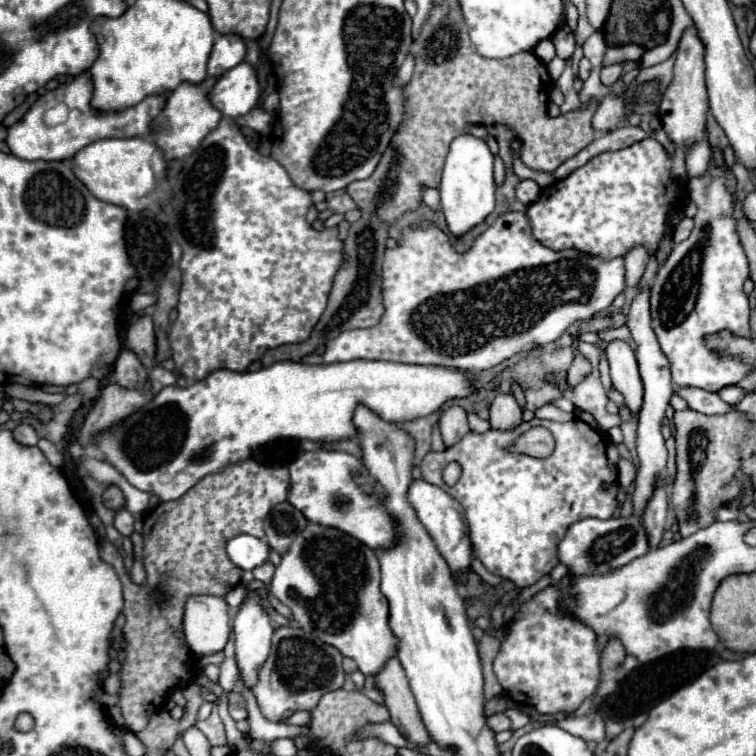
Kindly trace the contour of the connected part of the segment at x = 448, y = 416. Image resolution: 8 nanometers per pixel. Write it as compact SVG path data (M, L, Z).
M451 406L449 410L445 410L439 418L439 430L443 436L445 446L453 446L457 444L467 432L469 432L469 424L467 424L467 412L459 406Z

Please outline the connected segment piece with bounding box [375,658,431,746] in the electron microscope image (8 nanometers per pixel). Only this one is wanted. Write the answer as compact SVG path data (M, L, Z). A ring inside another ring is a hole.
M397 658L389 660L387 666L375 676L375 684L385 696L385 706L391 714L391 722L399 728L399 732L413 744L427 746L431 742L421 716L417 712L417 704L413 700L413 692L409 688L405 670Z

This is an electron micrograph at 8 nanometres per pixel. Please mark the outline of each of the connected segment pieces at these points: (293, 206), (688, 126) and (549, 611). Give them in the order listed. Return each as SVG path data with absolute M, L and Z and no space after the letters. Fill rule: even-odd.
M221 120L201 146L193 156L185 158L185 162L193 162L193 188L179 174L177 194L161 208L167 216L167 228L183 248L179 262L183 272L179 314L171 326L169 344L175 368L189 380L203 380L217 368L245 372L267 350L307 340L327 306L333 278L343 262L339 228L319 232L305 220L311 194L297 188L279 162L253 150L233 120Z
M689 26L679 42L677 60L675 60L675 74L673 82L667 86L661 104L659 104L659 116L663 130L667 136L675 142L675 146L685 146L687 150L697 144L705 130L705 114L707 114L707 90L705 90L705 46L695 30L695 26Z
M565 576L557 584L547 586L541 590L533 600L529 600L523 606L523 618L515 620L509 624L507 638L501 644L501 652L495 658L495 676L503 690L517 692L525 696L525 702L535 706L541 714L553 714L553 712L573 712L581 706L581 702L591 696L597 690L599 684L599 648L595 644L595 632L581 624L579 620L567 618L559 612L559 598L561 598L561 588L571 584L571 576Z

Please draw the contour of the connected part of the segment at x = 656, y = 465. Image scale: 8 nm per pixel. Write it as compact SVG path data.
M641 290L639 296L635 298L629 314L627 314L627 326L633 334L633 340L637 342L637 362L639 362L639 372L643 380L643 408L639 414L639 428L637 428L637 454L639 454L639 468L637 468L637 478L635 478L635 492L633 492L633 506L635 506L635 516L643 514L643 508L653 494L653 486L657 476L663 474L665 462L667 462L667 448L665 440L661 436L661 424L665 418L665 408L669 406L669 398L673 396L673 382L671 382L671 370L669 370L669 360L663 354L663 350L657 344L657 336L653 336L651 328L651 316L649 316L649 290Z

